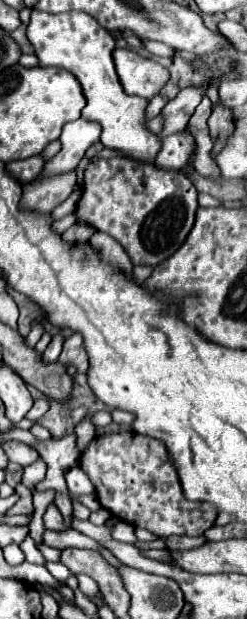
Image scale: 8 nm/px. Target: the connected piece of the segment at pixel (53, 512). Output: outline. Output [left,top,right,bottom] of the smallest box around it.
[43,503,65,531]

